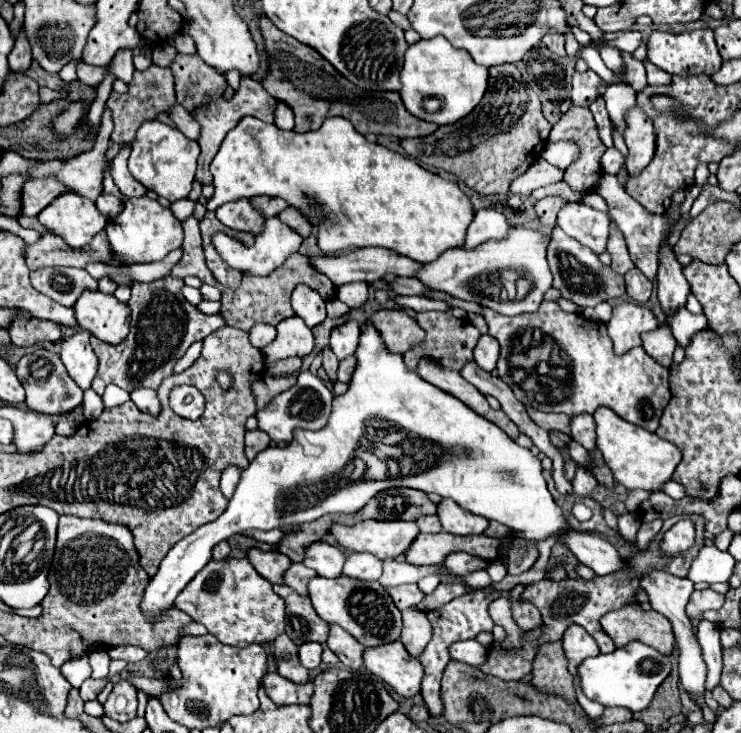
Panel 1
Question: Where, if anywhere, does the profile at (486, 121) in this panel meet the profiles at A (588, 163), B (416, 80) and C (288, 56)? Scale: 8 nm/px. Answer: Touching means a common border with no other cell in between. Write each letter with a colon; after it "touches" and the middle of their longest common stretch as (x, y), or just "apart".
A: touches (548, 133)
B: touches (475, 106)
C: touches (421, 136)

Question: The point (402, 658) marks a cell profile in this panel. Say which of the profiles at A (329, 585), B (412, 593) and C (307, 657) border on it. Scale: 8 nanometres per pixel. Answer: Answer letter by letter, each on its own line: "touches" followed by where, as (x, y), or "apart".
A: touches (382, 643)
B: apart
C: apart

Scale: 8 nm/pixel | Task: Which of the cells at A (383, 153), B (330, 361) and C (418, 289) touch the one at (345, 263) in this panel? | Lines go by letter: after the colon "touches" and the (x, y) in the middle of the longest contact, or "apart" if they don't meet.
A: touches (374, 246)
B: apart
C: touches (406, 276)

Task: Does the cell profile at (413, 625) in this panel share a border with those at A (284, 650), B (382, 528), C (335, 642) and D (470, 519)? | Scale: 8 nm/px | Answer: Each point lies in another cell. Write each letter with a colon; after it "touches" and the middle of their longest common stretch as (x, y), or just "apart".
A: apart
B: apart
C: apart
D: apart

